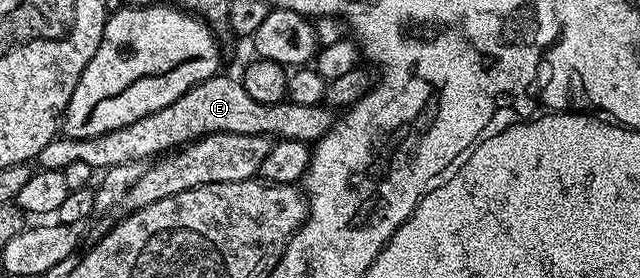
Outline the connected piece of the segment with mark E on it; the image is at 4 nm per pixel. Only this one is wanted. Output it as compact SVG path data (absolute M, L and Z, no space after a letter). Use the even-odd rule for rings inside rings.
M215 75L192 87L180 99L144 119L136 119L128 127L108 131L88 139L76 139L59 135L40 151L37 164L43 169L65 169L72 163L88 163L95 171L105 171L117 165L132 165L149 162L169 151L185 147L208 133L235 133L236 135L264 135L271 139L287 141L296 139L307 143L317 143L336 120L335 110L325 104L304 107L288 99L275 105L256 103L248 91L244 91L241 80Z

